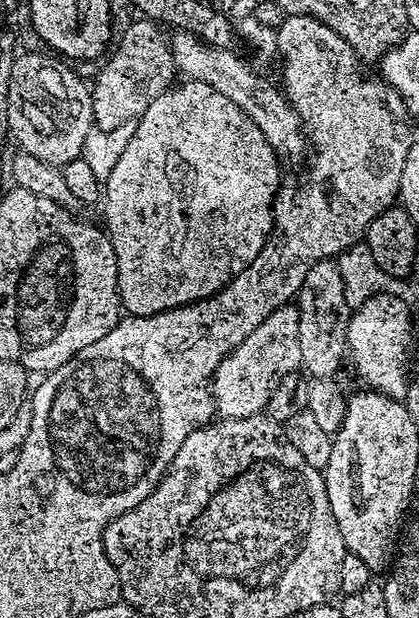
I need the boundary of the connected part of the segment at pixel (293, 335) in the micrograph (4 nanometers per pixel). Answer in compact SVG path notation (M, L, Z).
M295 304L282 305L256 327L229 357L218 364L209 384L219 418L246 418L261 414L281 379L299 370L299 311Z

